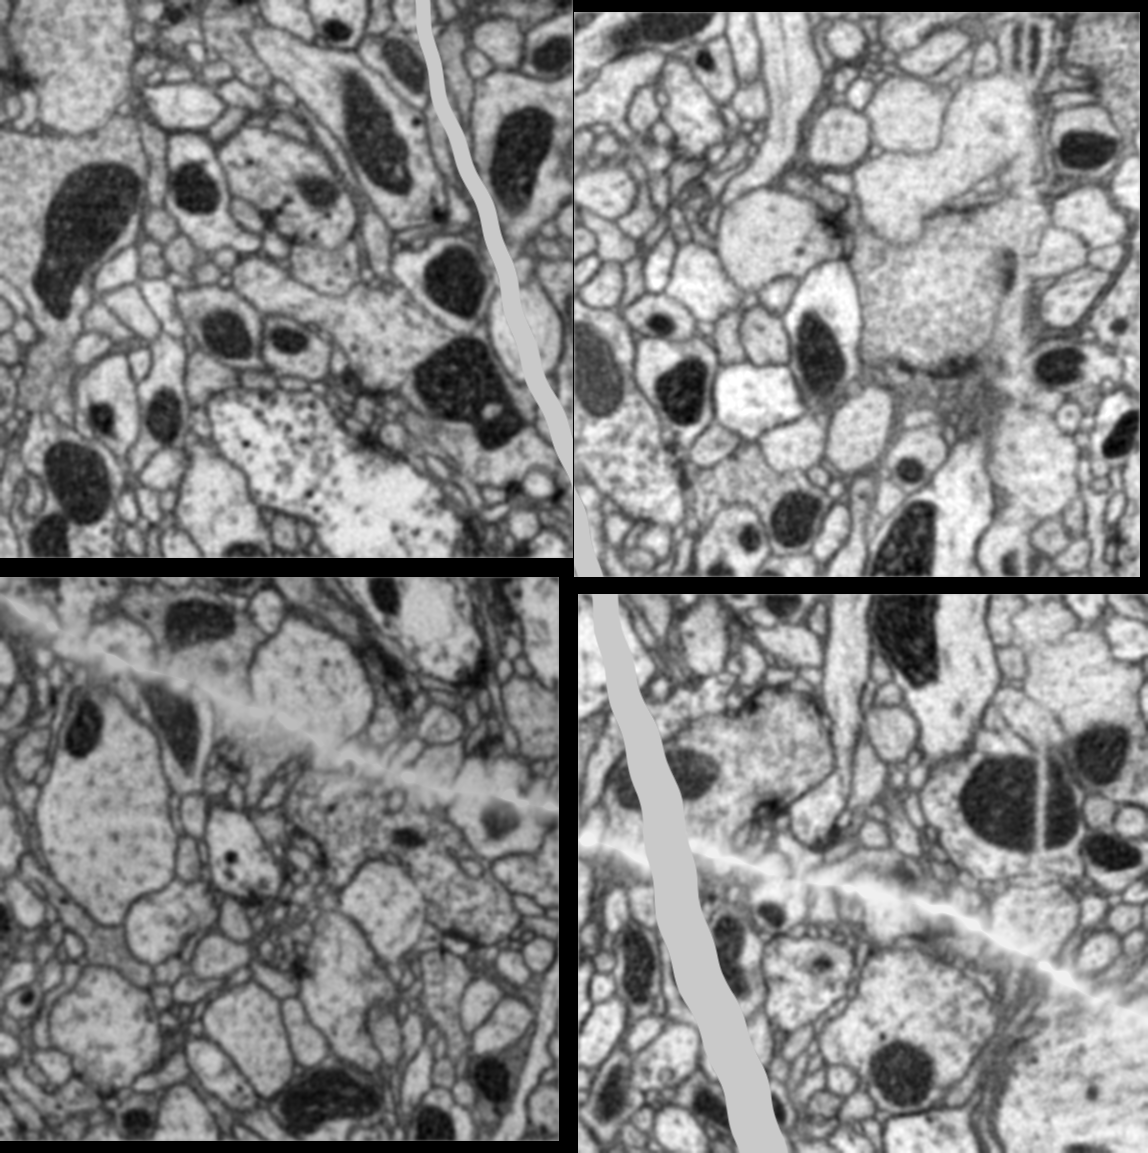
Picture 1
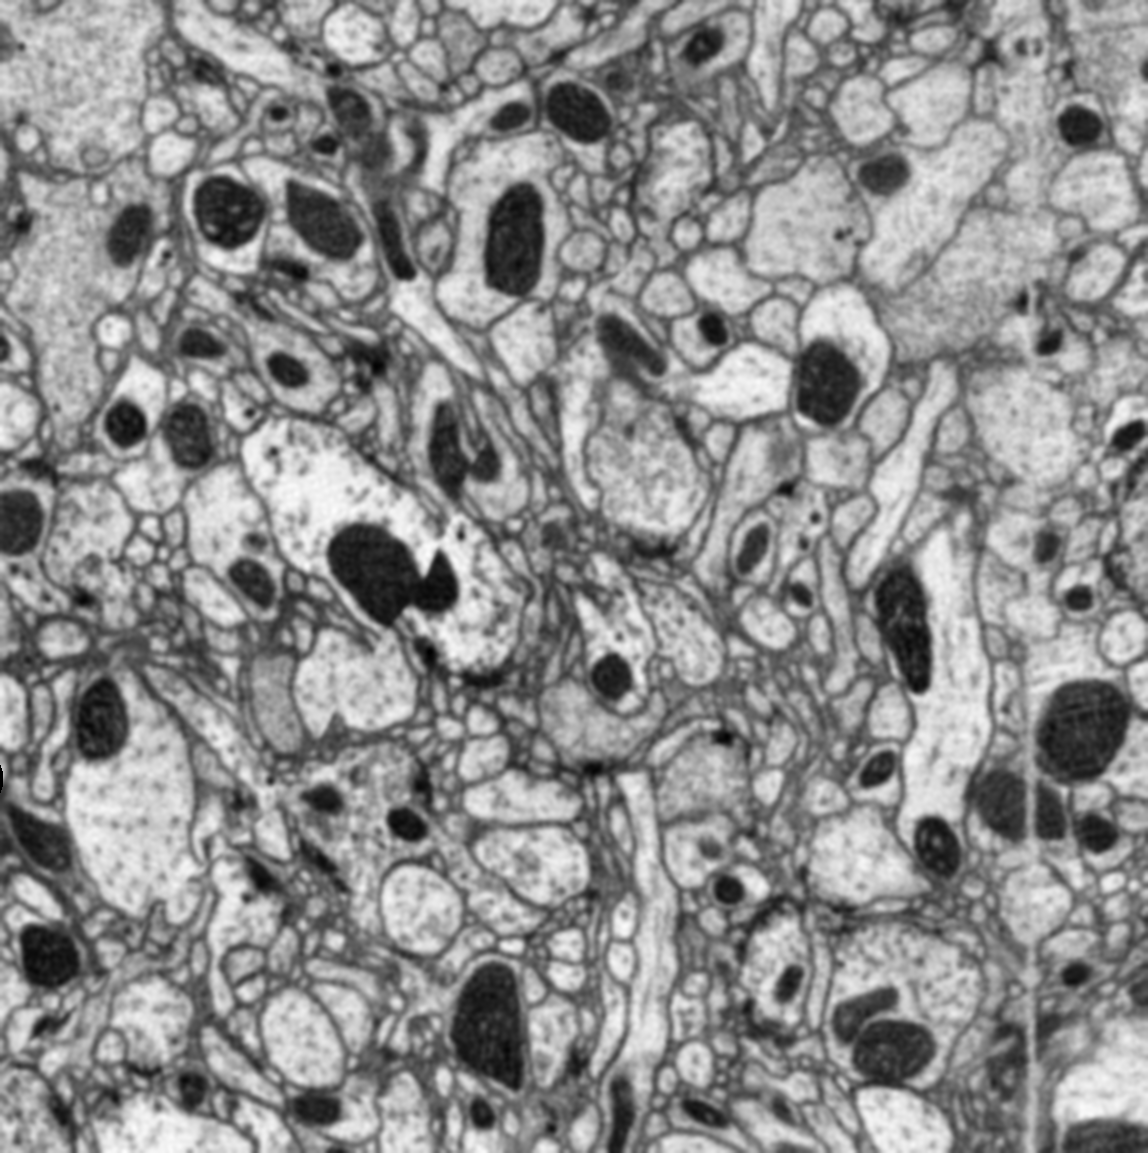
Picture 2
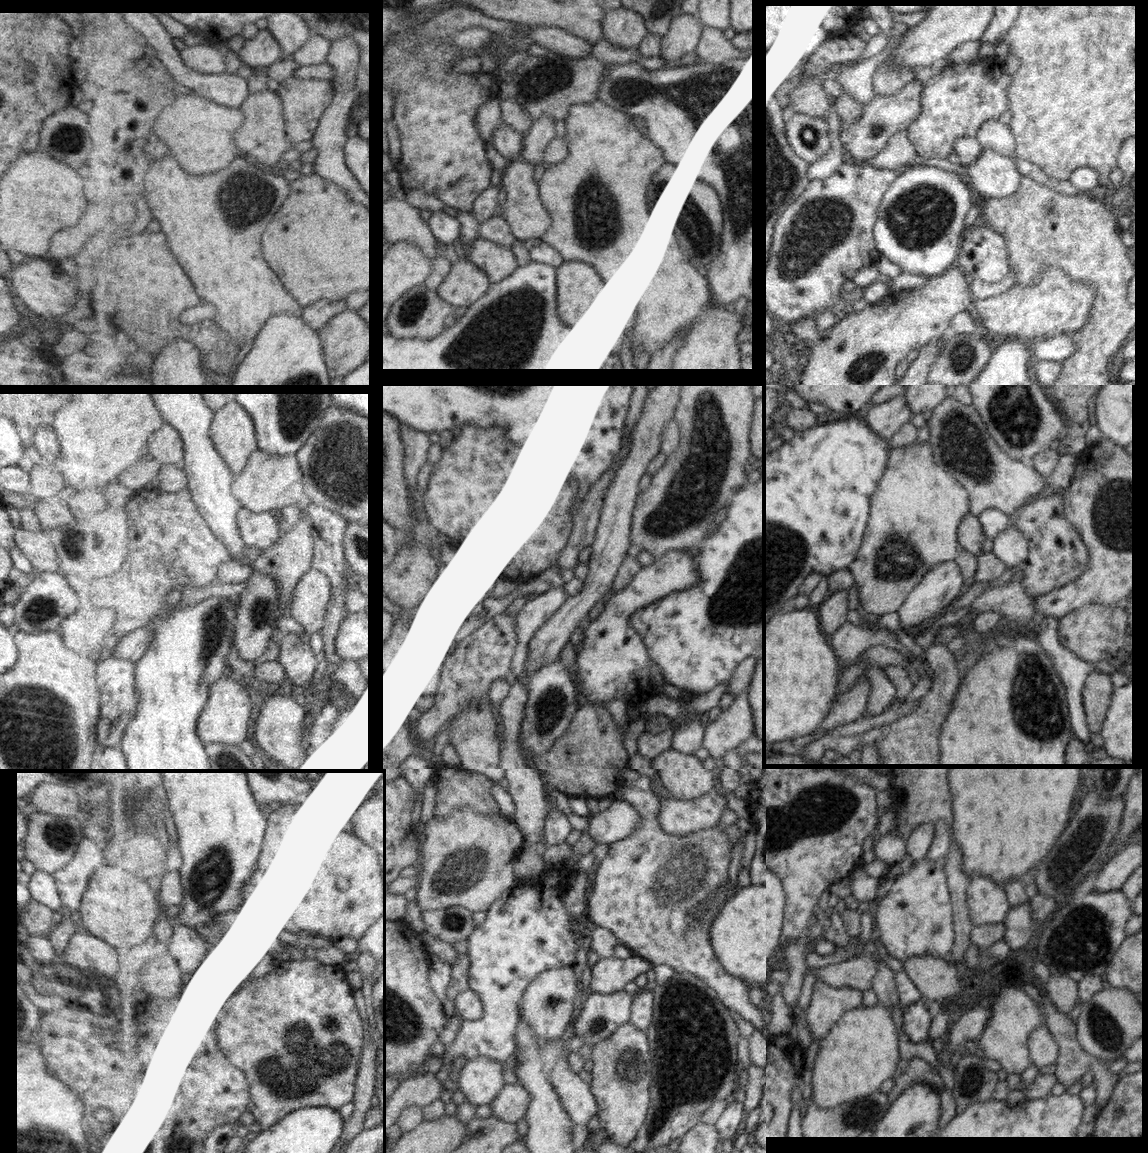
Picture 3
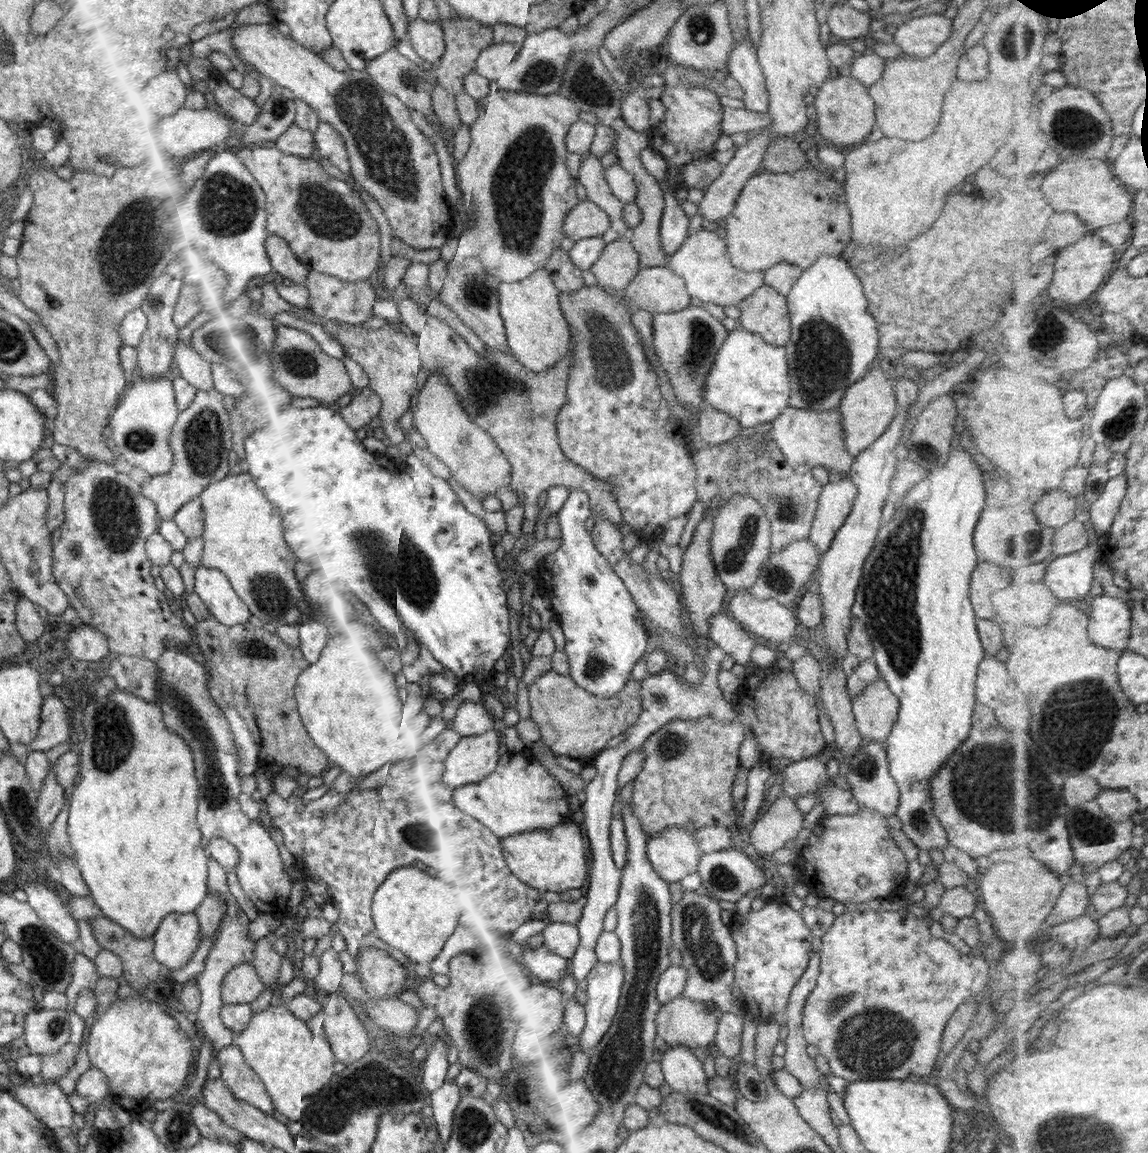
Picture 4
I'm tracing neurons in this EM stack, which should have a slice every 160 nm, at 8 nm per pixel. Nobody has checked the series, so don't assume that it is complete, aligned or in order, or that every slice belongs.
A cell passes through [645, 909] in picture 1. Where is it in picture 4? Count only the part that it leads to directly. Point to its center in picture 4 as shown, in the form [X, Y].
[674, 854]

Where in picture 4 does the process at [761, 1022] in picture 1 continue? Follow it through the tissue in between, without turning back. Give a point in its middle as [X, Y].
[728, 1041]

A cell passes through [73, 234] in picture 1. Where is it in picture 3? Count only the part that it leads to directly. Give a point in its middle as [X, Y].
[1044, 229]

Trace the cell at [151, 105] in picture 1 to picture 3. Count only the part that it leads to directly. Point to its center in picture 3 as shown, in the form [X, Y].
[992, 176]

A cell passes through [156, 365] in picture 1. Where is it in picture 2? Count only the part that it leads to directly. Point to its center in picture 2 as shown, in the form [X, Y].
[183, 448]

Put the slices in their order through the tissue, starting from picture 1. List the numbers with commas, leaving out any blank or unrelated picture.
1, 4, 2, 3

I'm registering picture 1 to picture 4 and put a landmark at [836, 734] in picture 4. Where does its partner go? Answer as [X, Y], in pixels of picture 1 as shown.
[855, 758]

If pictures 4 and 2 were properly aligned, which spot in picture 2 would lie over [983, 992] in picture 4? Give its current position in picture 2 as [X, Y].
[994, 997]

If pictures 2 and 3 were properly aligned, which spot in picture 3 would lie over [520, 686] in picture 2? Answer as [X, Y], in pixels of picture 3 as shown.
[644, 707]

